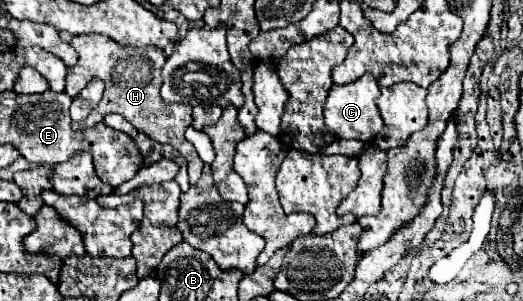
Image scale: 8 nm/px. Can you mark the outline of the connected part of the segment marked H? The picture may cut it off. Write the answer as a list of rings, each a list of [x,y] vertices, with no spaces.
[[[78,35],[76,37],[76,51],[78,51],[78,63],[68,71],[66,77],[66,93],[70,97],[76,97],[84,85],[90,79],[102,79],[106,83],[106,91],[98,107],[88,115],[86,121],[72,123],[72,129],[88,129],[100,123],[110,113],[124,115],[136,129],[146,133],[156,143],[168,143],[174,149],[182,153],[182,157],[188,161],[188,177],[190,185],[196,185],[202,173],[202,159],[198,157],[192,143],[186,141],[184,131],[192,125],[192,107],[180,105],[180,103],[164,103],[160,97],[162,87],[162,65],[166,61],[166,55],[162,49],[142,49],[142,47],[122,47],[116,41],[110,41],[110,37],[102,35]]]

